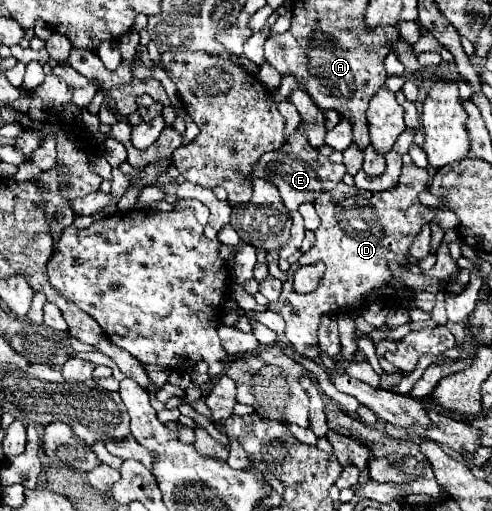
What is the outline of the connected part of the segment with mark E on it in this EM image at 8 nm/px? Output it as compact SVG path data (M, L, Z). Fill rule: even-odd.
M293 132L287 144L277 152L267 152L265 156L261 156L253 172L253 180L263 178L277 184L281 198L289 210L297 210L299 204L313 202L321 192L333 190L343 180L343 176L345 176L345 166L335 164L329 158L321 156L313 146L309 146L309 142L305 140L305 136L301 136L301 132Z

